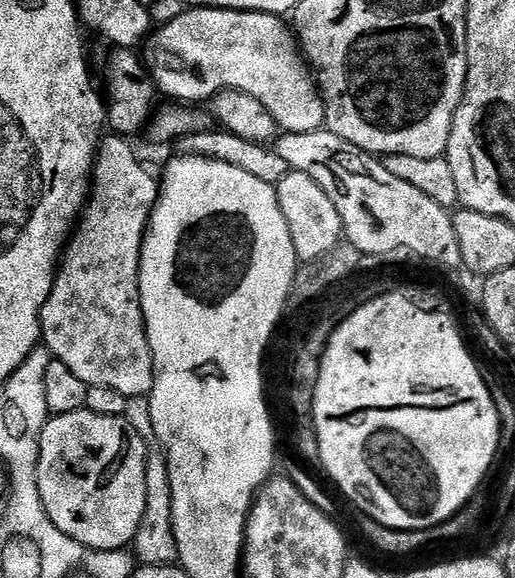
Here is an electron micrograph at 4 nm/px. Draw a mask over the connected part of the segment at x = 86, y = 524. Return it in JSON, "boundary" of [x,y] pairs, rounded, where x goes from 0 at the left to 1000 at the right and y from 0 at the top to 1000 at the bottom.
{"boundary":[[[150,709],[130,716],[103,718],[91,728],[82,753],[74,758],[78,768],[78,796],[74,798],[74,843],[78,844],[78,865],[109,913],[140,934],[148,934],[157,945],[171,952],[233,952],[250,946],[264,927],[264,913],[272,913],[272,898],[280,893],[280,863],[287,836],[283,832],[283,770],[272,754],[264,754],[264,740],[249,734],[243,721],[227,723],[225,720],[186,720],[177,709]]]}

